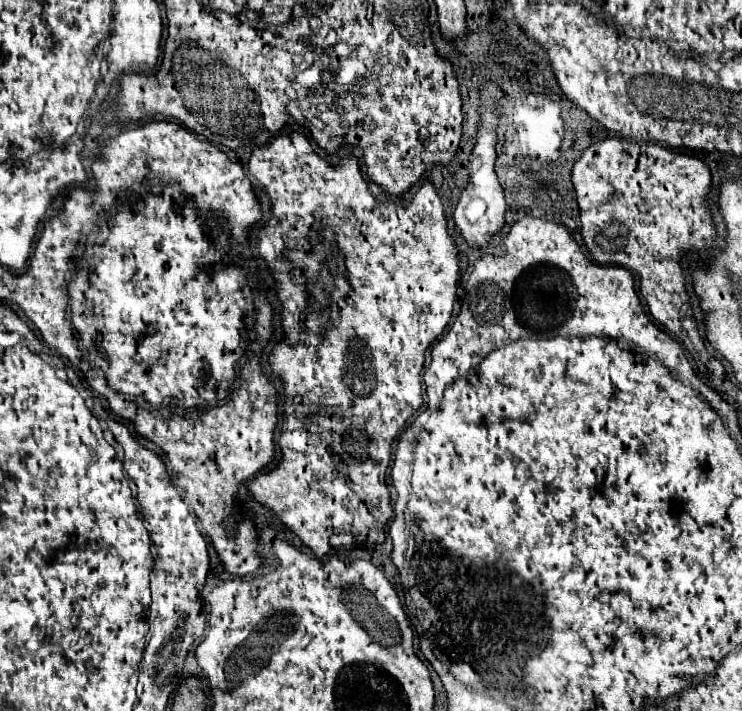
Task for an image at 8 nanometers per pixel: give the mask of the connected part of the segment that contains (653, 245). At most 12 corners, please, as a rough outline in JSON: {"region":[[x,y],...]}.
{"region":[[607,138],[573,166],[599,264],[639,276],[651,316],[719,390],[679,254],[713,248],[709,168]]}

